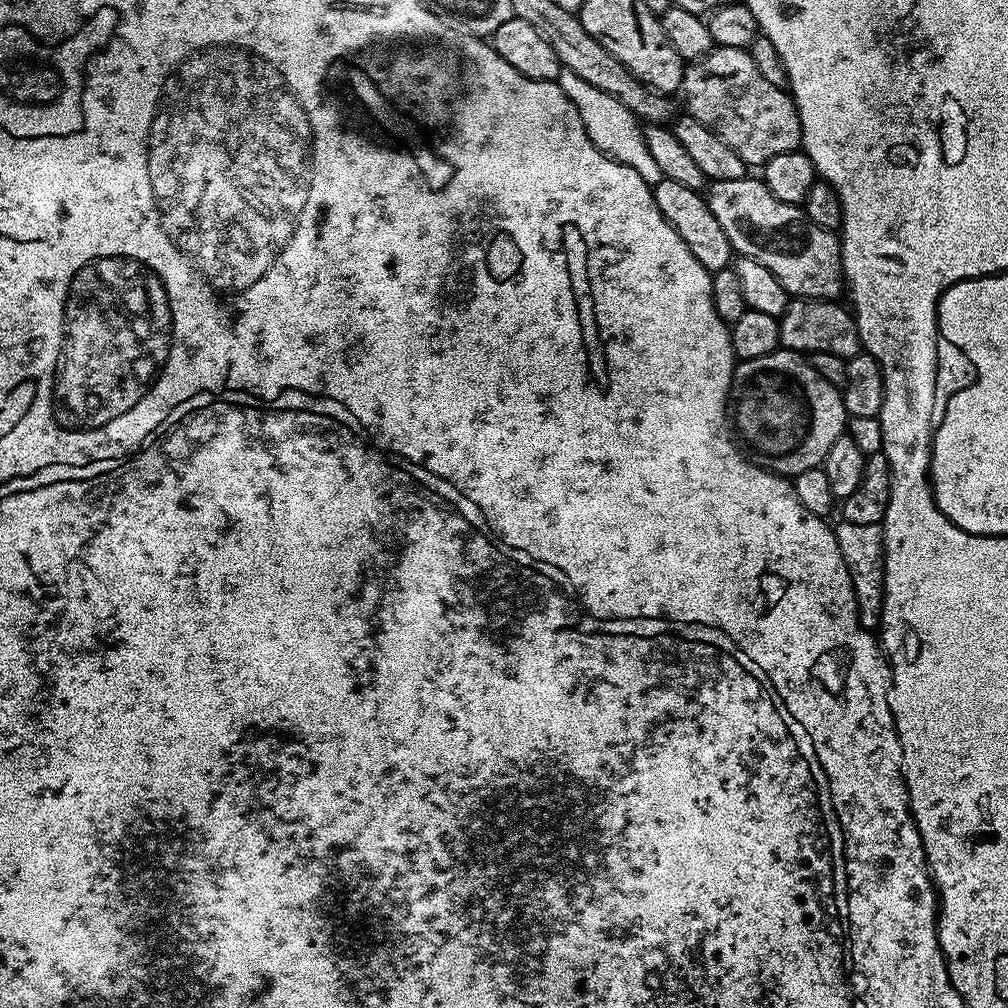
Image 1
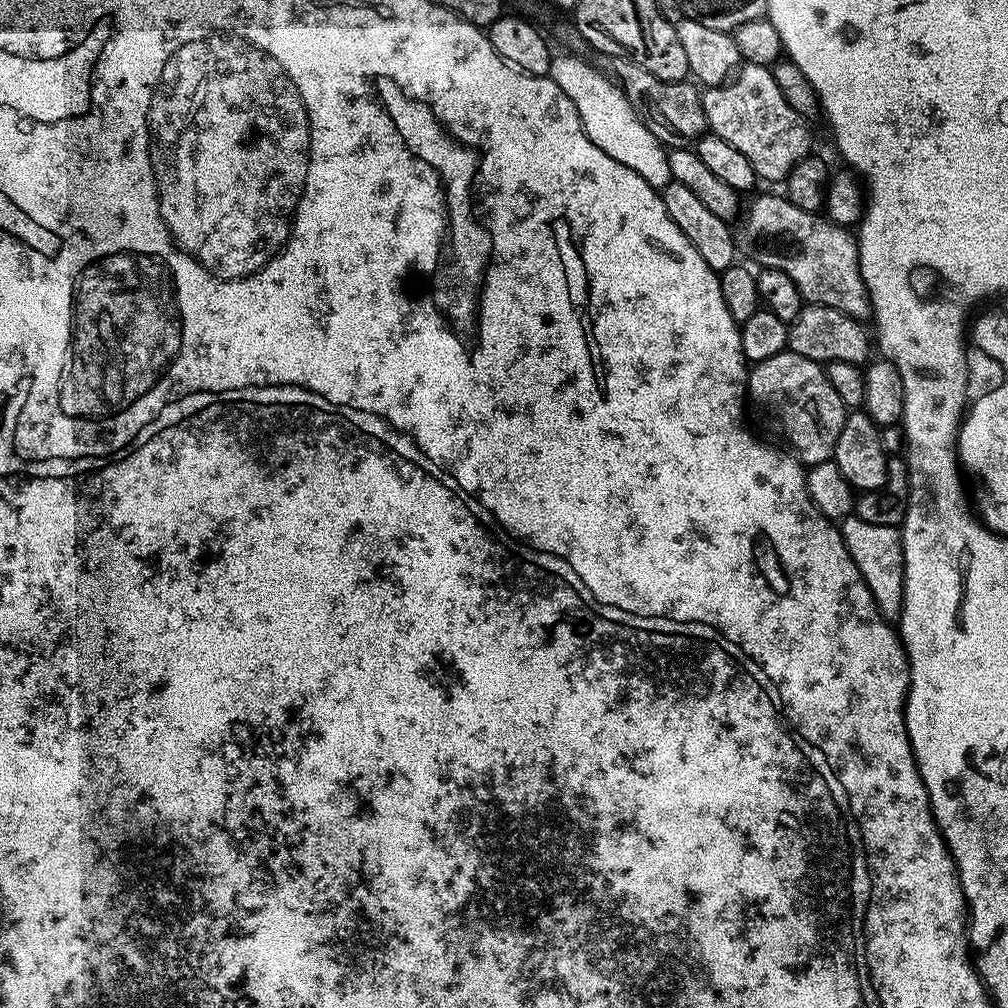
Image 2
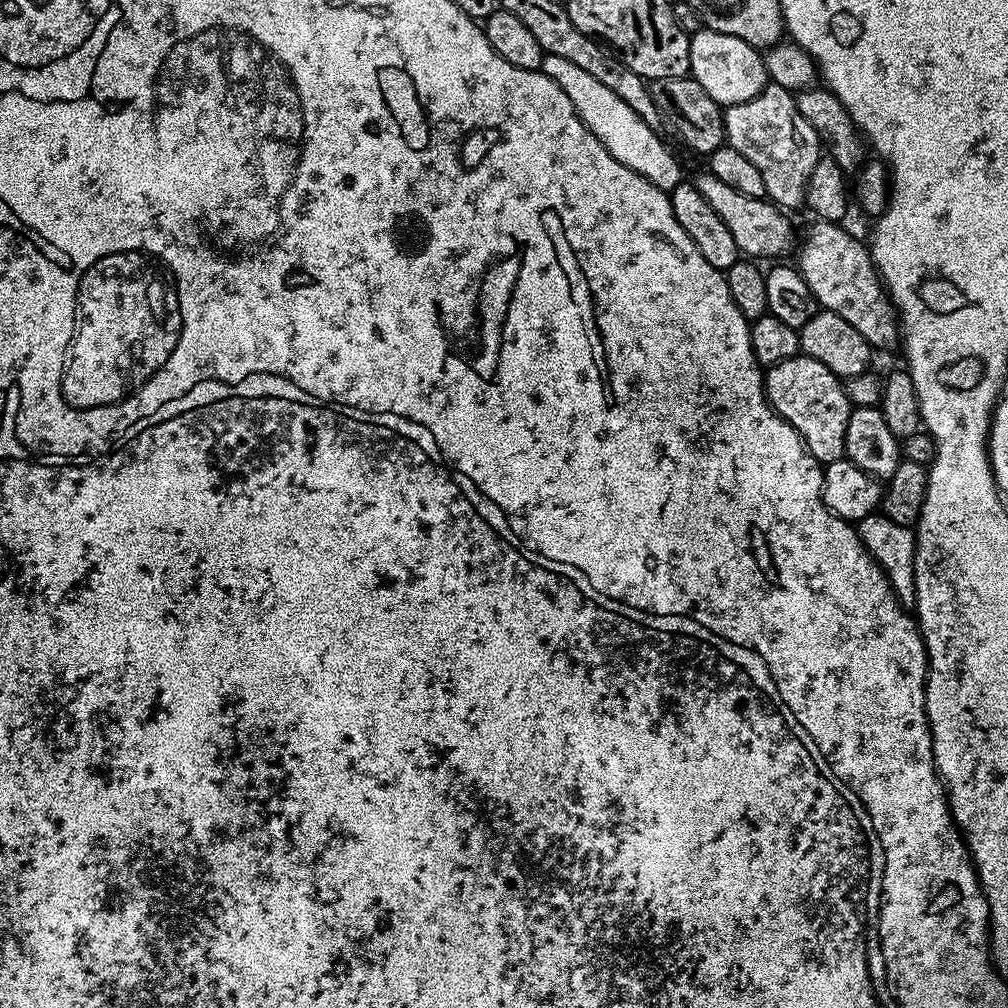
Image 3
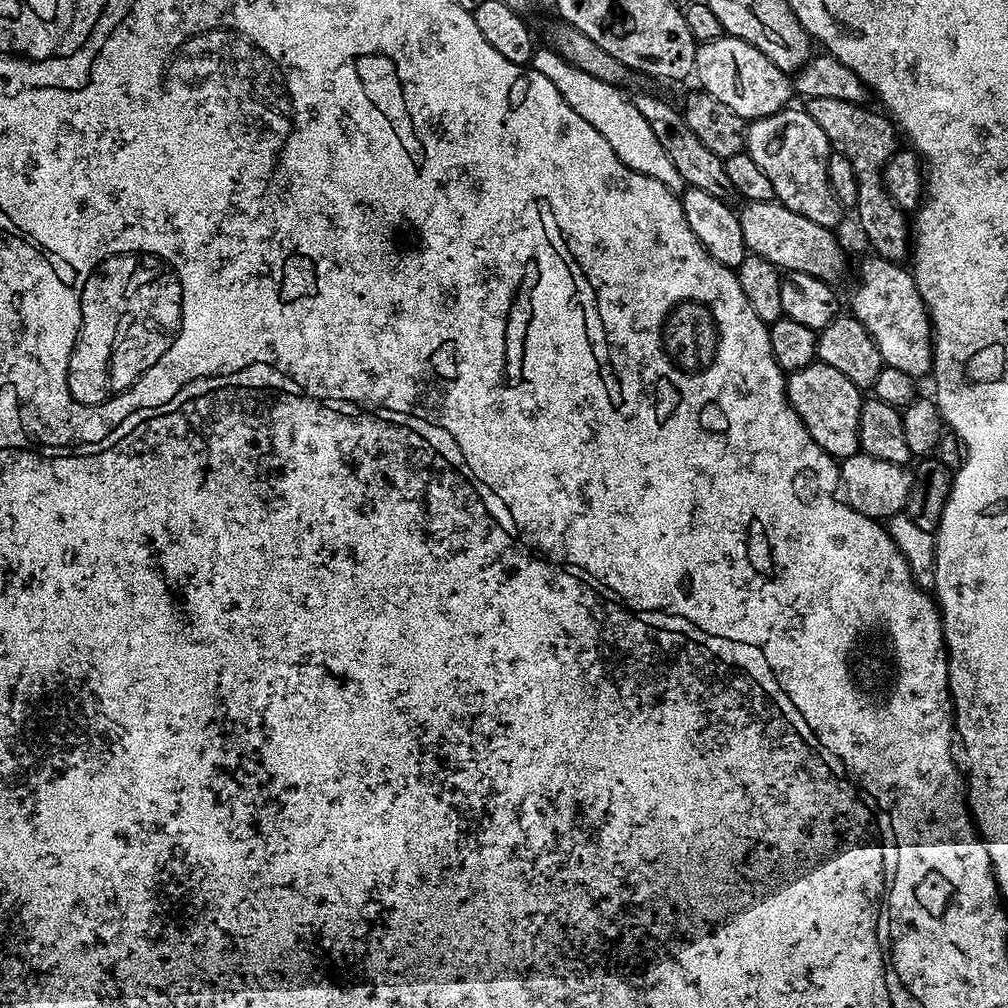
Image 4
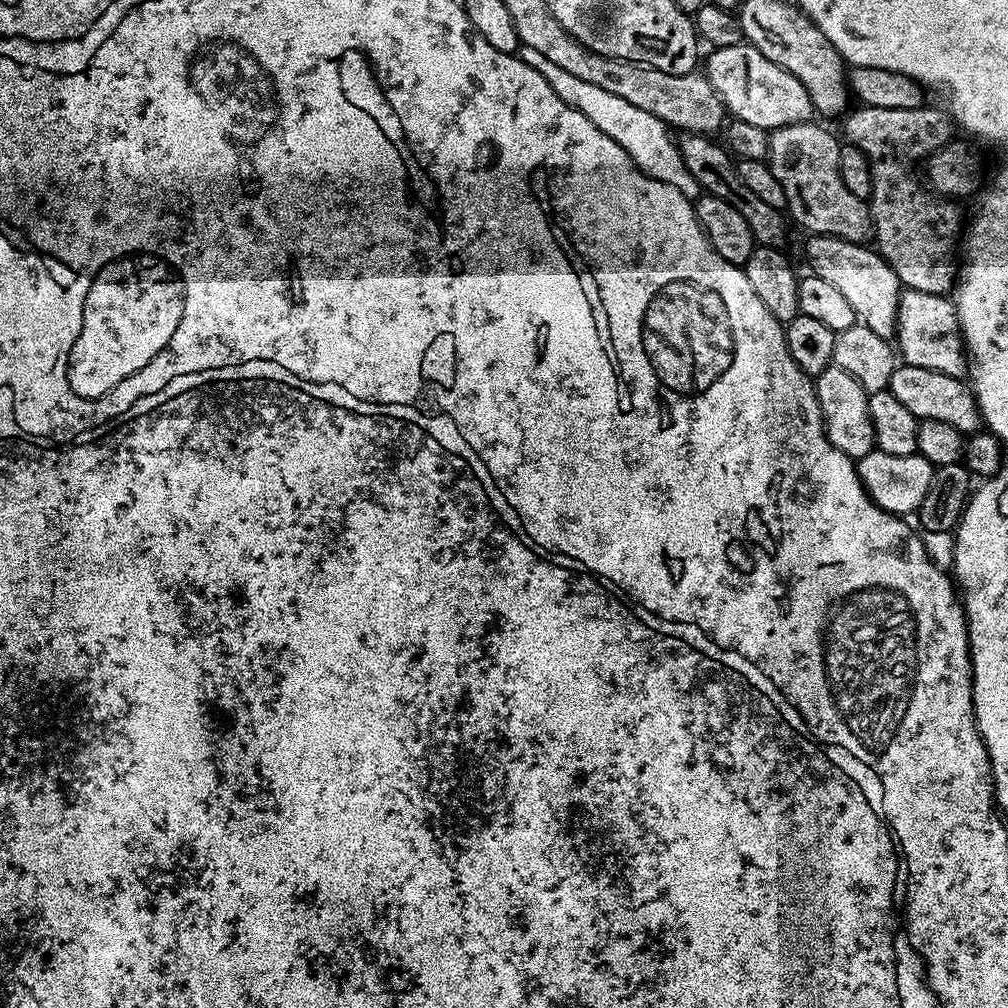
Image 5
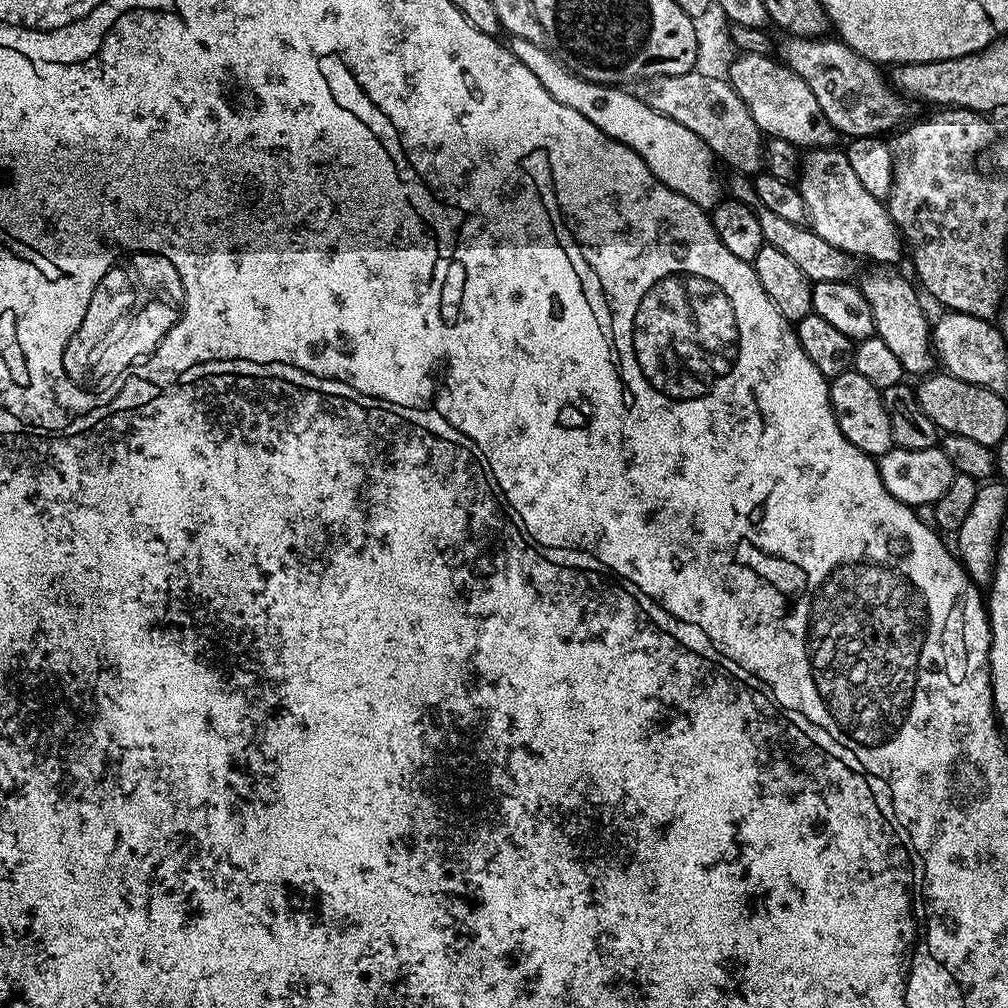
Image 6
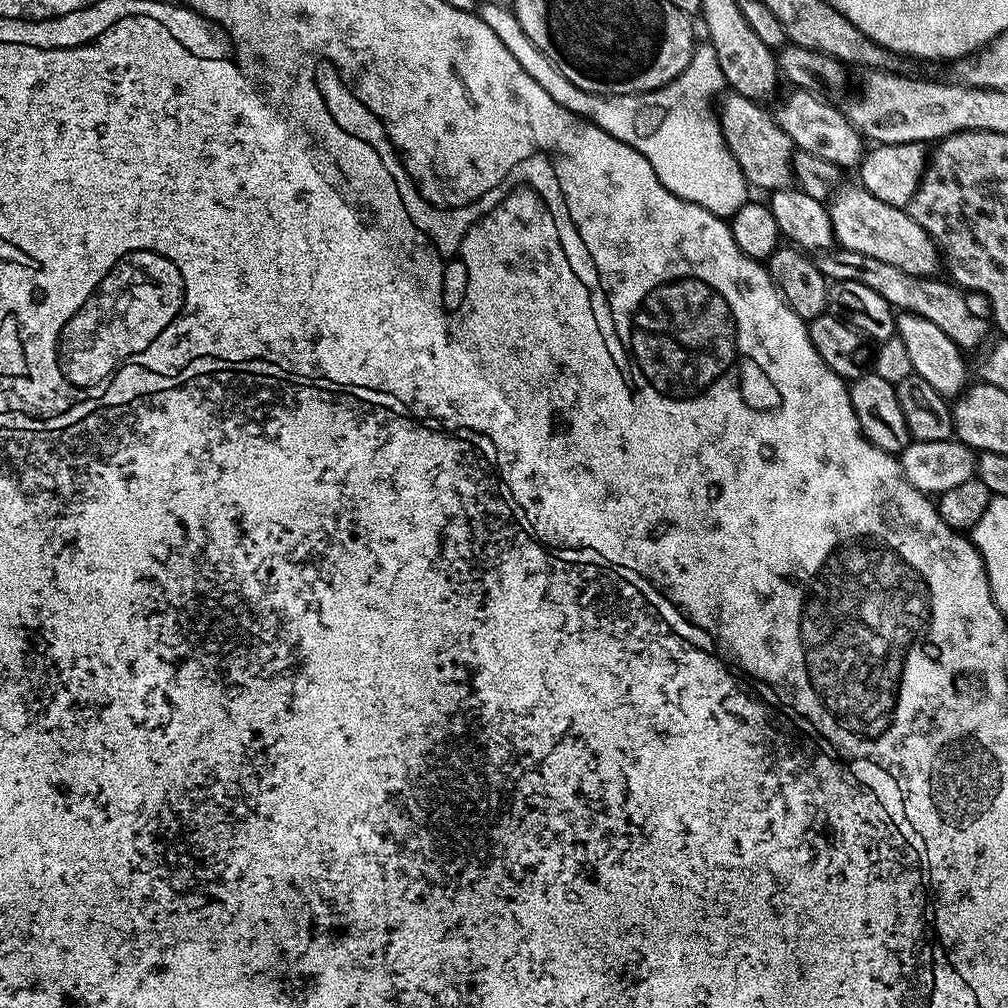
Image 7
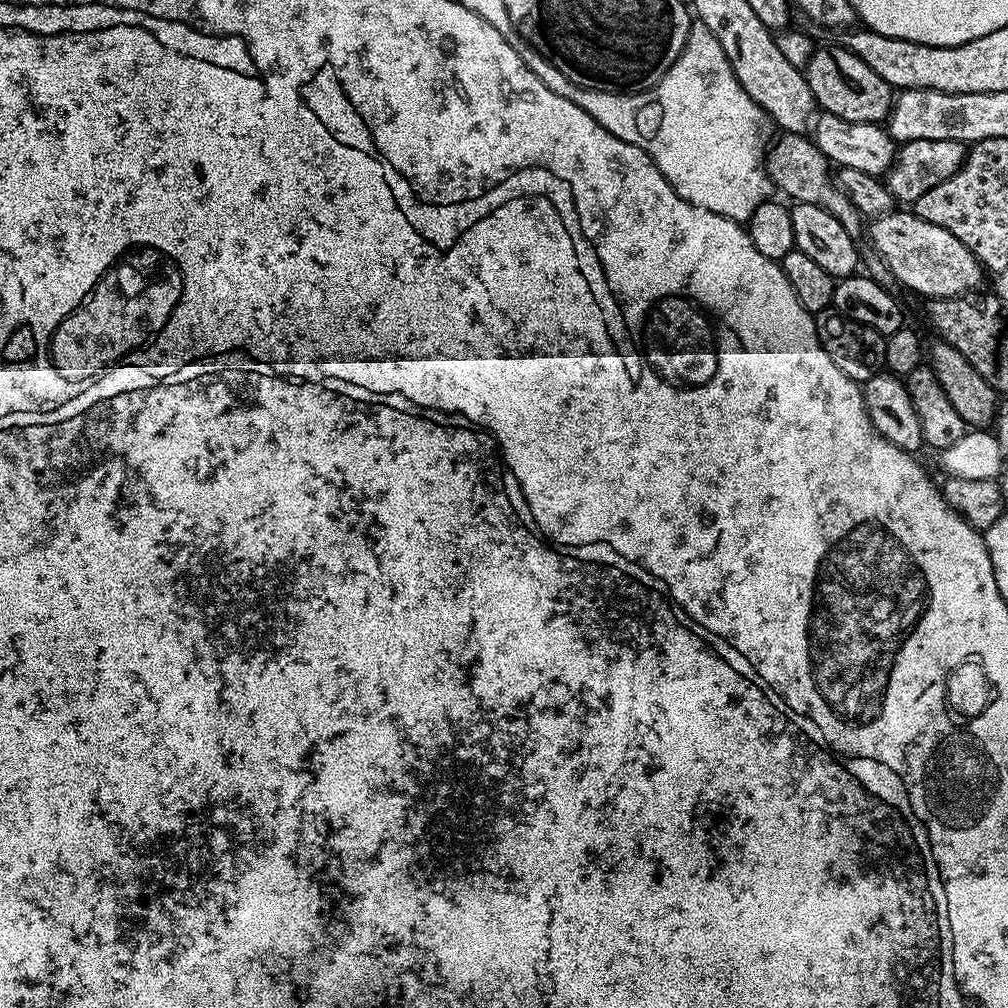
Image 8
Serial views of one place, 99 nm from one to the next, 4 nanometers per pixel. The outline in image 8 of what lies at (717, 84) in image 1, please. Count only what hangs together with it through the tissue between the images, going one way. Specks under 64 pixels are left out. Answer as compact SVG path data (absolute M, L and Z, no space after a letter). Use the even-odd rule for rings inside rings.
M893 210L885 216L875 217L867 225L866 236L872 239L871 251L887 266L891 279L905 284L923 298L950 298L975 293L980 283L985 283L986 273L977 258L950 230L926 222L912 210Z

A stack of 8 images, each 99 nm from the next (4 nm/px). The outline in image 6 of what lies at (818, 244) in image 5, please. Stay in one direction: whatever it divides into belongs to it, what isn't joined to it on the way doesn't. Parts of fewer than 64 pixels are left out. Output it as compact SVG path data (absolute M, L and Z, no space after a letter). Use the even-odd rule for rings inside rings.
M880 270L877 276L868 276L864 281L859 281L858 287L874 314L876 335L886 342L886 347L898 357L898 362L902 362L909 377L923 378L937 367L938 361L932 347L930 320L924 317L924 308L920 305L921 293L911 279L908 281L904 276L887 276L884 272L887 271Z

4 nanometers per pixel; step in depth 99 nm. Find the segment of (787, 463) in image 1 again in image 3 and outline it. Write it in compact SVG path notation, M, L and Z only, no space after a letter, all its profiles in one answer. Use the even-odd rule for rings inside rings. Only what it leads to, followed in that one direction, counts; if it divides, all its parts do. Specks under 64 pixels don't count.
M803 354L771 365L764 378L764 394L772 409L804 440L804 445L821 465L845 459L846 422L853 405L848 403L841 377L835 376L822 362Z

